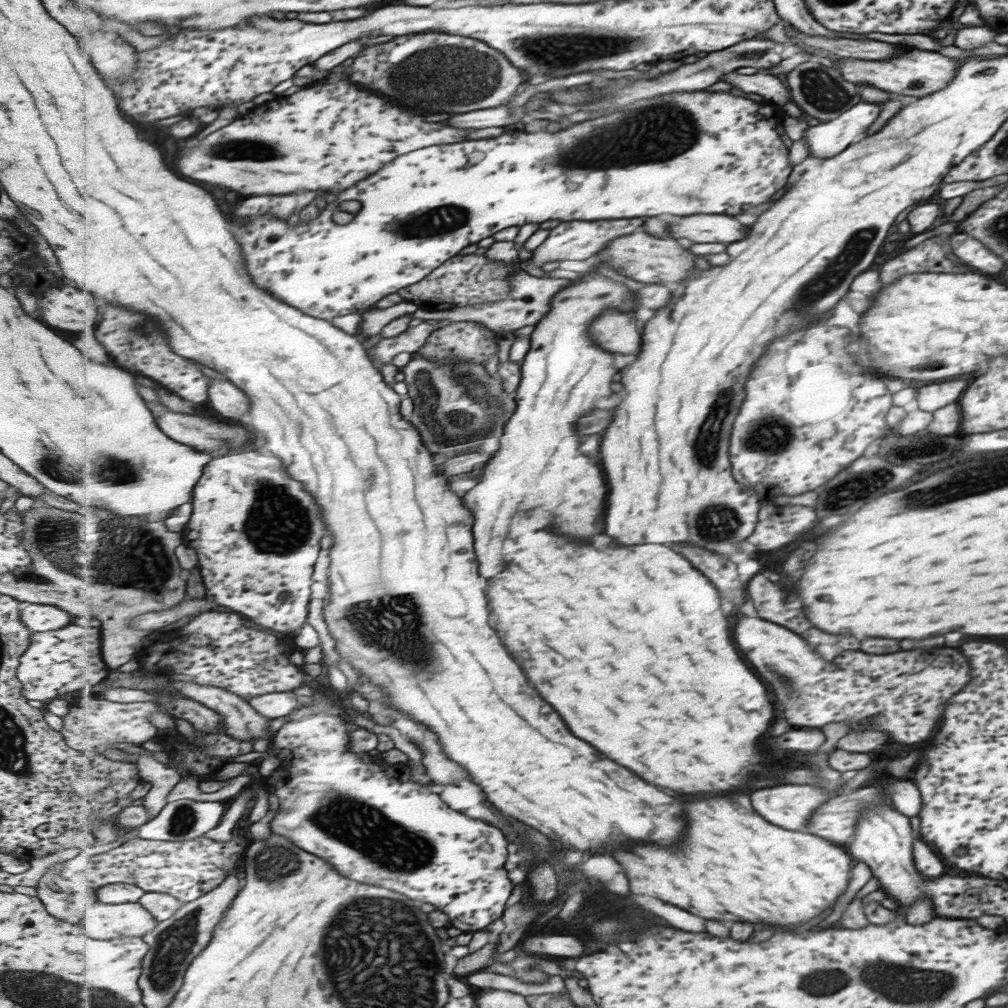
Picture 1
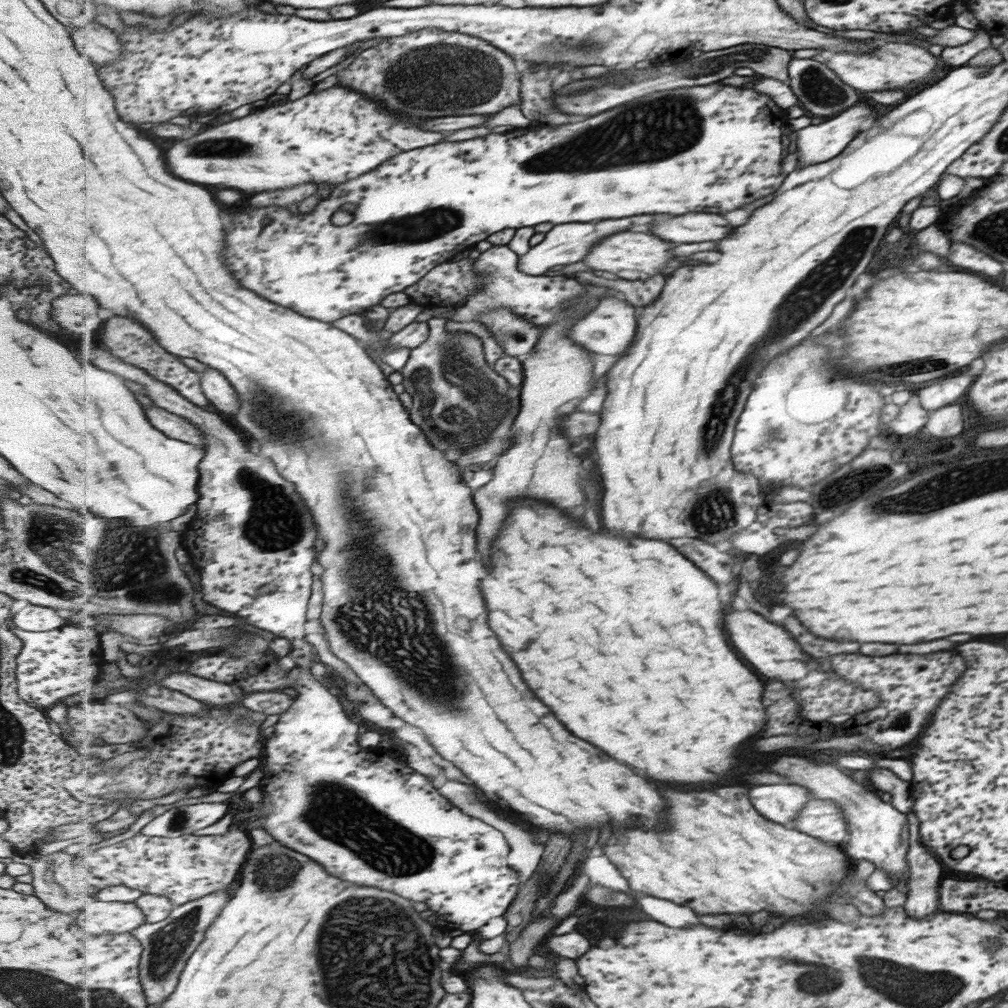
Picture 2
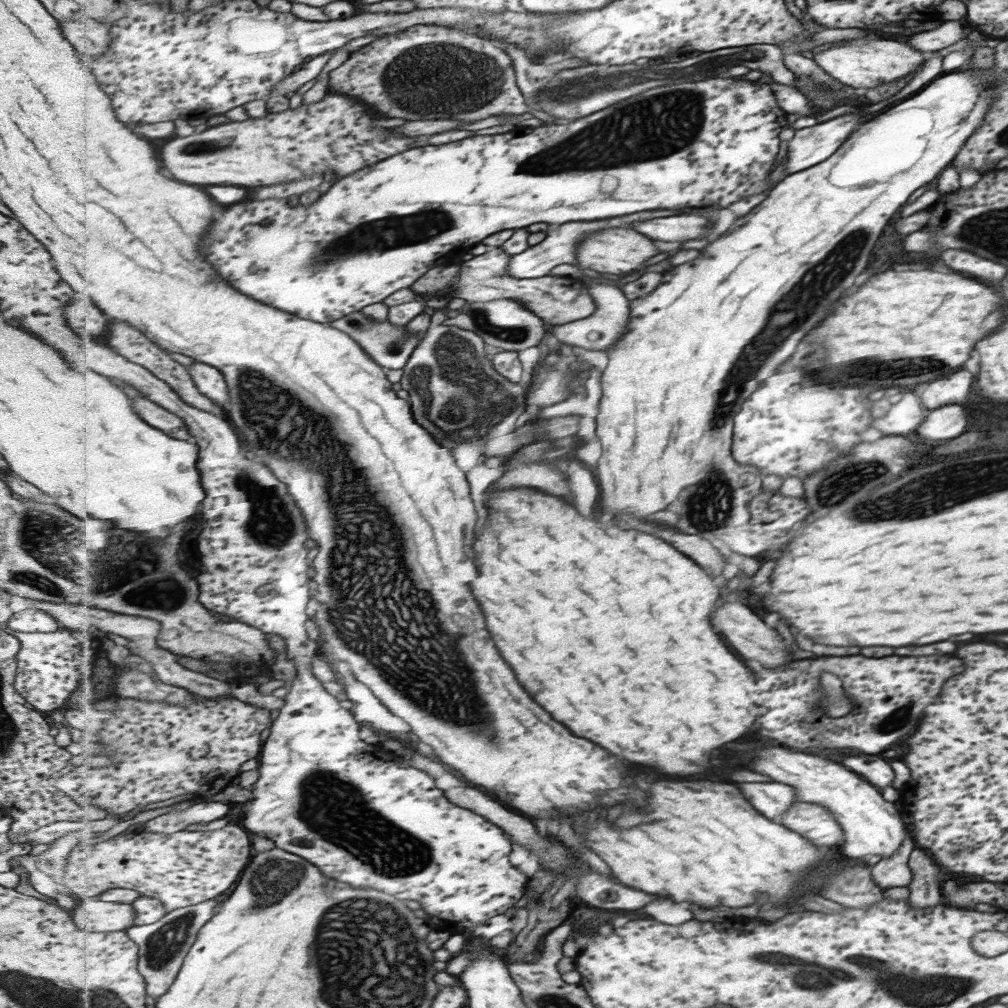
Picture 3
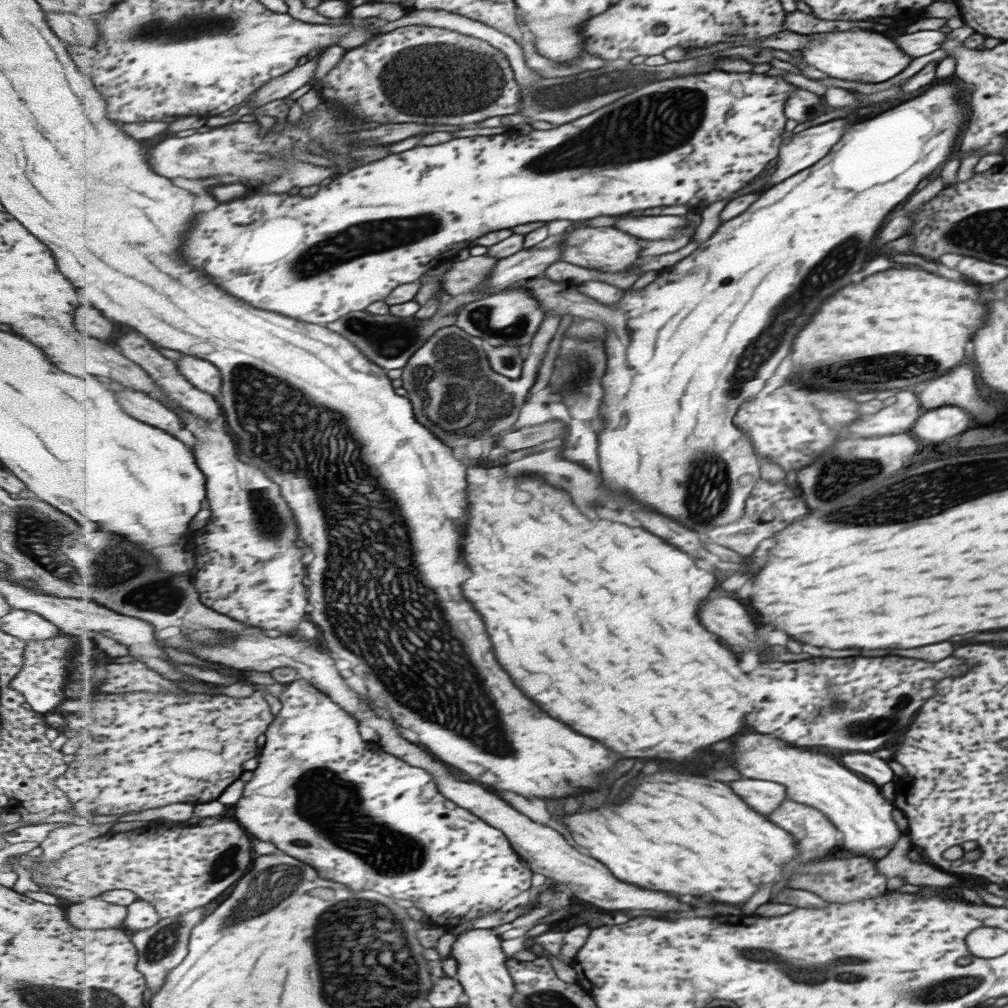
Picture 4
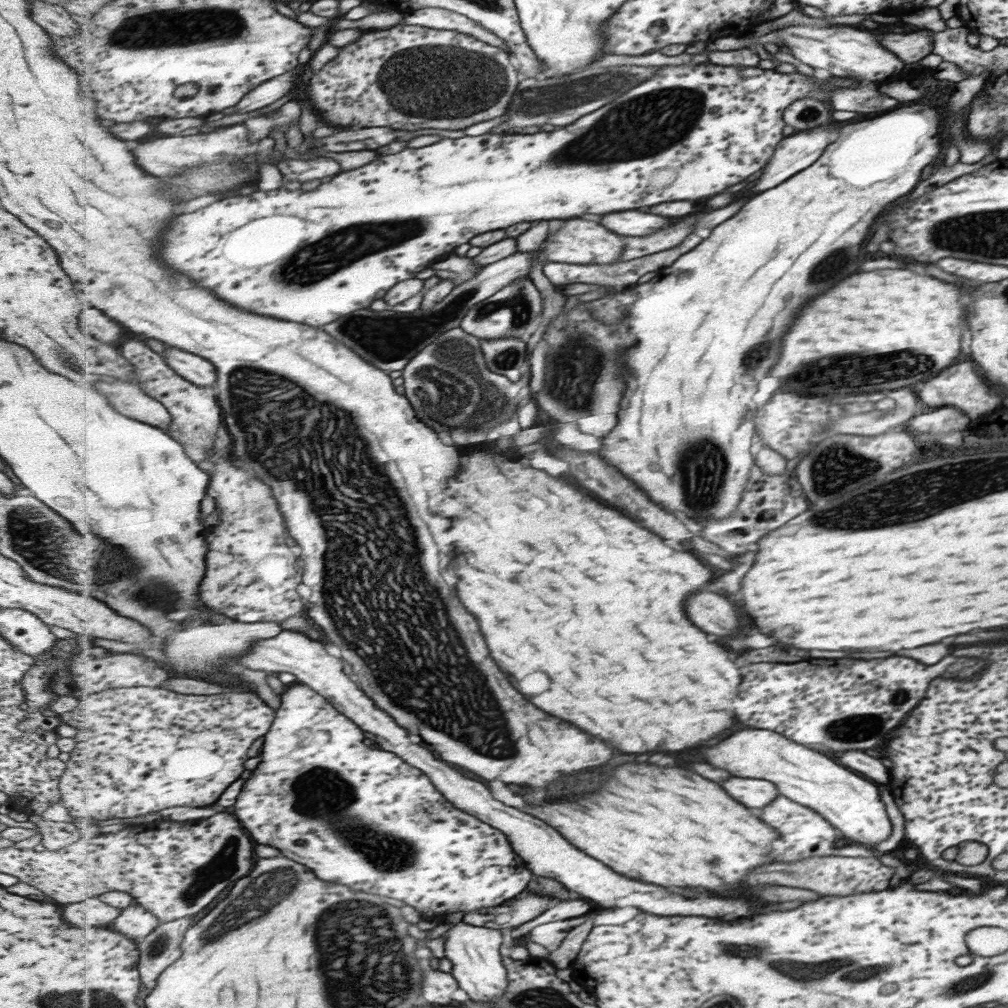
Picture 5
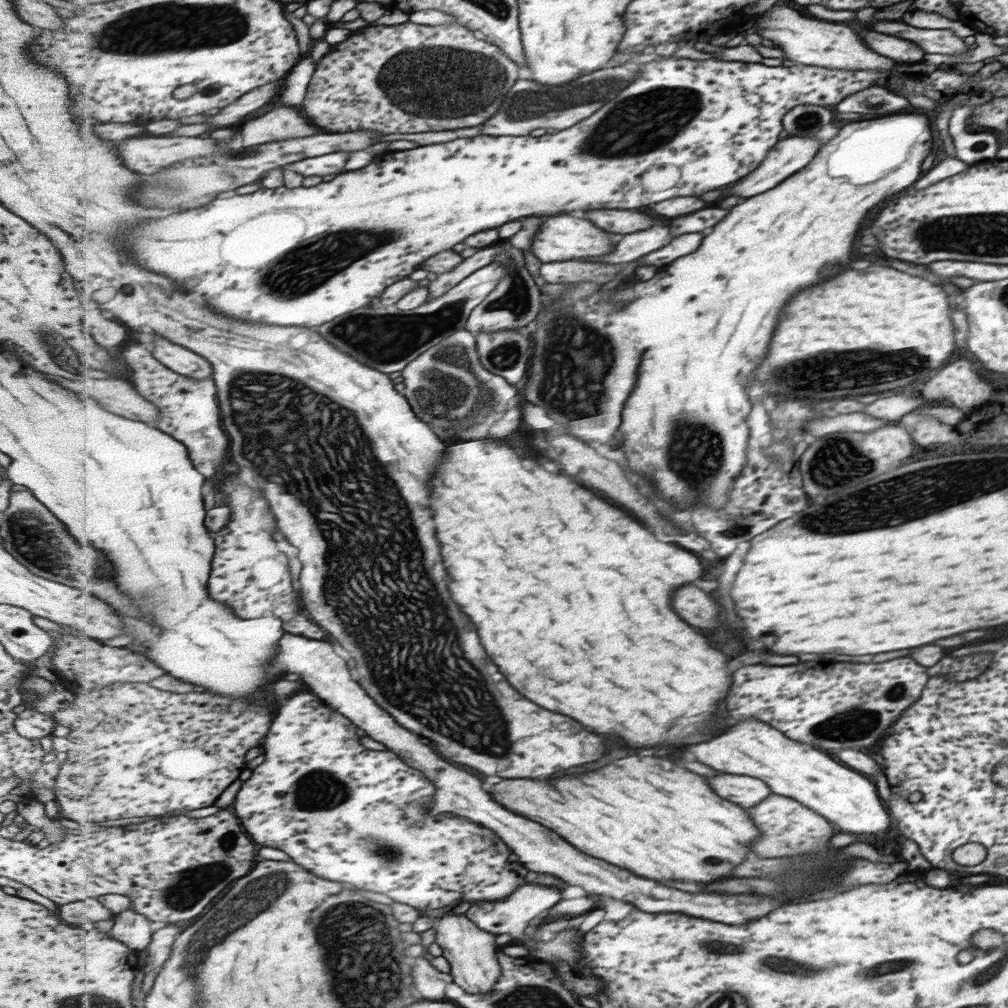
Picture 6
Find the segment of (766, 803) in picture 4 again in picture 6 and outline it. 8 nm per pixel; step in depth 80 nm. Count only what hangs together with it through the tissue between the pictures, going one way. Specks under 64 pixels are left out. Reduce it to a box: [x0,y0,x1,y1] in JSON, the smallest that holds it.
[709,774,769,808]

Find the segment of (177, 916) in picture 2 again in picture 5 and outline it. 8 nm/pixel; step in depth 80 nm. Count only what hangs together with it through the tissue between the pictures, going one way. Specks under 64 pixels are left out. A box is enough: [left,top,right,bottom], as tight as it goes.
[139,915,197,988]

